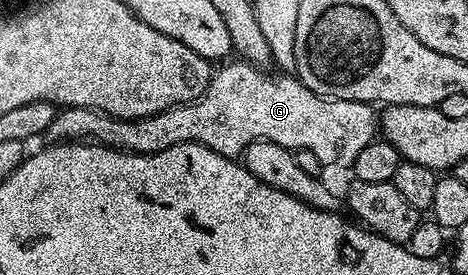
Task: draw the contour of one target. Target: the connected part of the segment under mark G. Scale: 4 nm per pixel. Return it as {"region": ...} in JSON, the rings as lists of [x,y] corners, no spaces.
{"region":[[[230,60],[222,66],[213,71],[210,75],[210,83],[208,88],[202,94],[201,98],[198,98],[194,102],[186,102],[182,106],[173,106],[168,108],[164,112],[159,114],[153,114],[147,118],[113,118],[111,114],[104,114],[92,108],[84,108],[83,106],[67,106],[65,108],[59,109],[58,114],[52,120],[48,134],[49,137],[54,137],[54,140],[86,140],[89,139],[89,134],[95,134],[97,141],[99,143],[105,144],[107,146],[113,146],[116,150],[129,150],[131,154],[155,154],[160,152],[164,148],[172,148],[178,142],[199,142],[204,144],[208,148],[212,148],[212,152],[220,152],[220,156],[225,158],[237,159],[244,152],[244,148],[248,148],[248,144],[253,142],[259,142],[267,138],[272,140],[276,144],[280,144],[284,148],[289,150],[307,150],[308,152],[313,152],[316,155],[316,160],[322,162],[323,167],[330,168],[330,166],[346,166],[346,168],[353,167],[354,161],[356,160],[356,155],[361,152],[364,148],[364,144],[375,141],[376,135],[380,130],[380,118],[376,113],[375,107],[368,102],[357,102],[356,100],[340,100],[339,98],[323,98],[320,94],[314,94],[309,90],[297,76],[291,76],[286,72],[278,72],[278,75],[273,78],[272,75],[266,74],[265,69],[252,66],[248,62],[241,60]]]}

